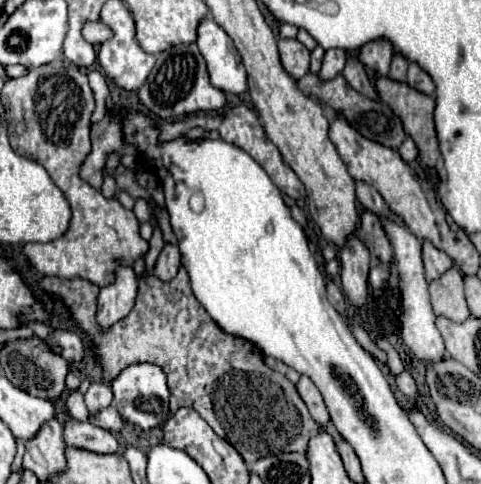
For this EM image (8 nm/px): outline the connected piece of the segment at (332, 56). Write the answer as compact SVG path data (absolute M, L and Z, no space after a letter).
M331 48L325 52L323 58L323 66L319 72L319 80L327 82L331 78L335 78L343 68L345 68L345 60L347 60L347 52L341 48Z

